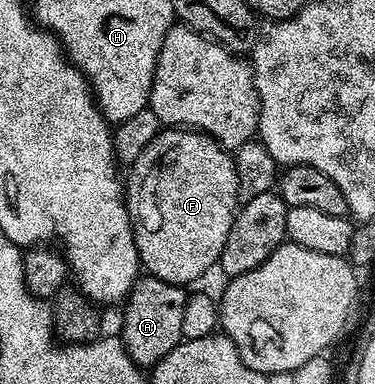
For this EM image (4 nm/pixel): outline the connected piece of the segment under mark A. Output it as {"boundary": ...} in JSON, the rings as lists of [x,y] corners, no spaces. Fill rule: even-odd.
{"boundary":[[[149,275],[139,276],[122,309],[122,346],[140,367],[153,367],[183,341],[184,307],[188,293],[183,286],[164,283]]]}

